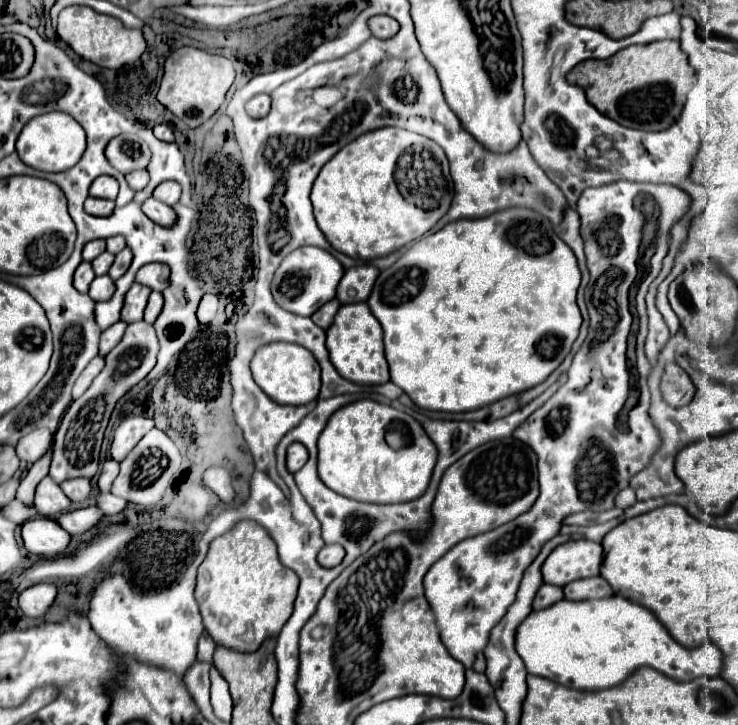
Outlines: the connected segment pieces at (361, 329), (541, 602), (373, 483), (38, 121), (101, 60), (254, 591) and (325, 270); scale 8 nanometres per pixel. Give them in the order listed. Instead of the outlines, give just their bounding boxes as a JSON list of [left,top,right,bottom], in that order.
[[327,302,389,386],[533,584,563,610],[319,400,437,504],[17,112,85,172],[57,6,145,70],[195,522,299,652],[271,246,343,316]]

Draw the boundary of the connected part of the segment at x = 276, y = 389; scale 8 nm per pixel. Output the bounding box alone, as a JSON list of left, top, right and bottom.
[251,342,321,406]

